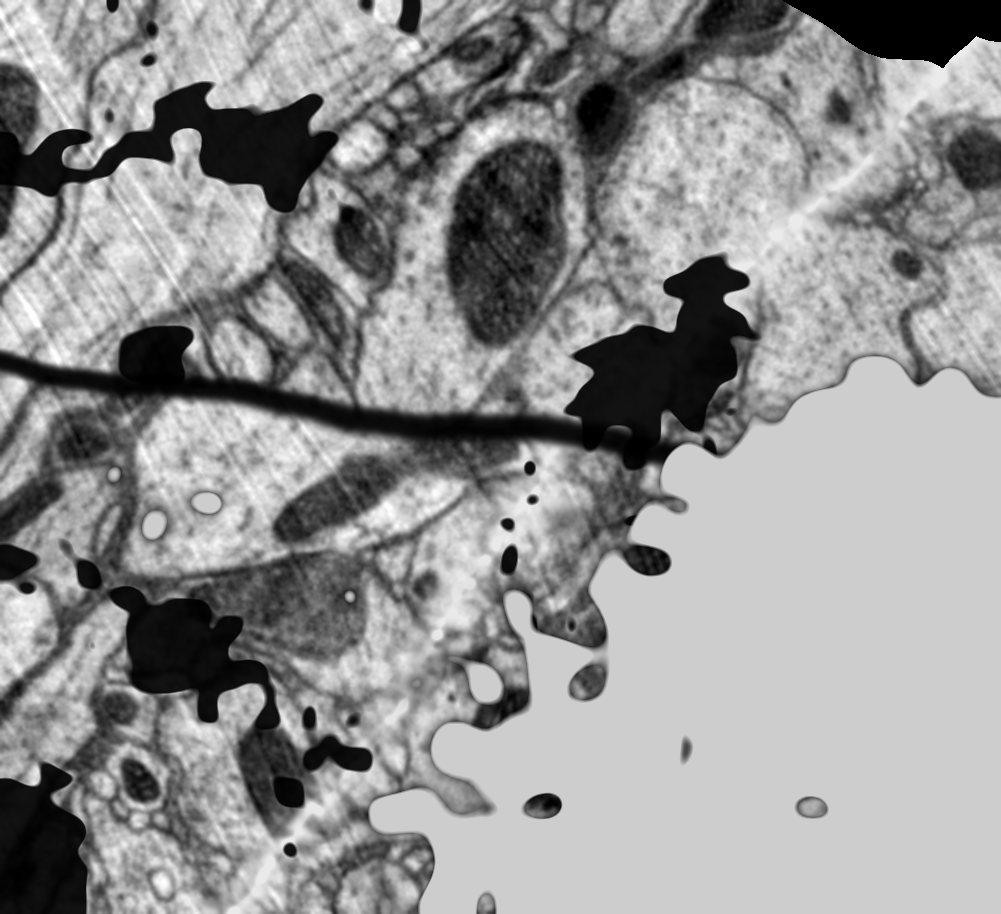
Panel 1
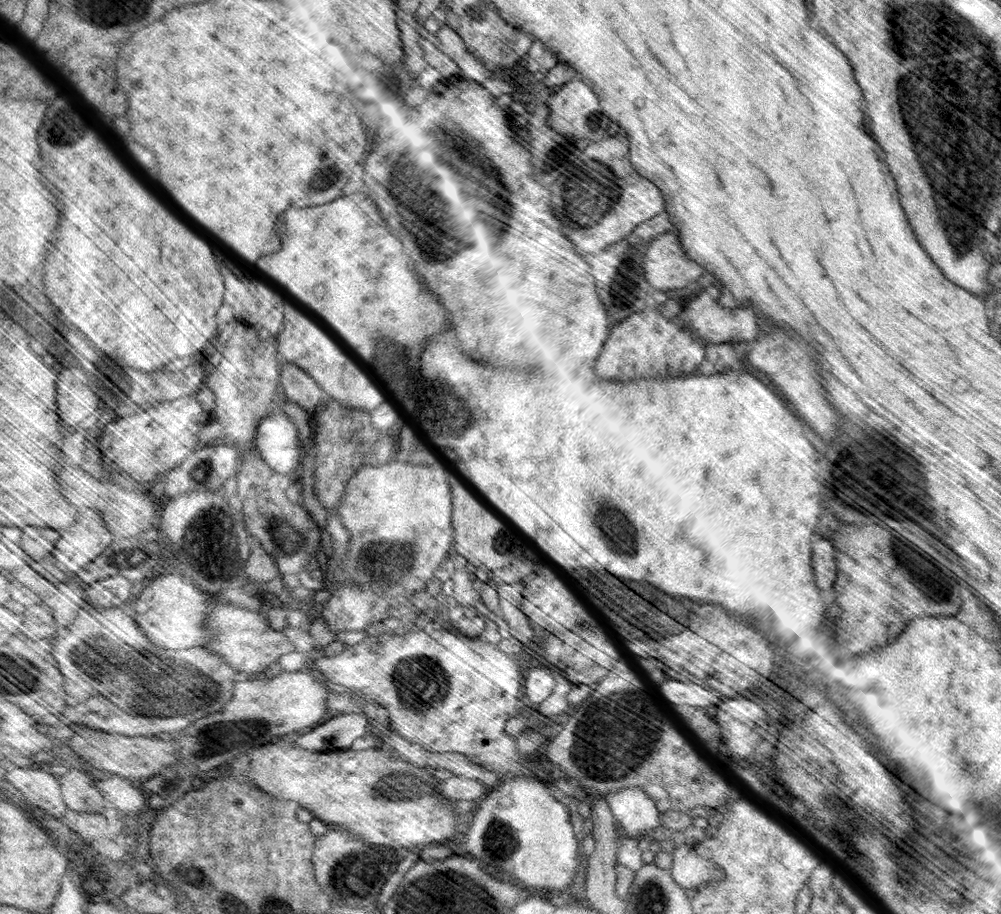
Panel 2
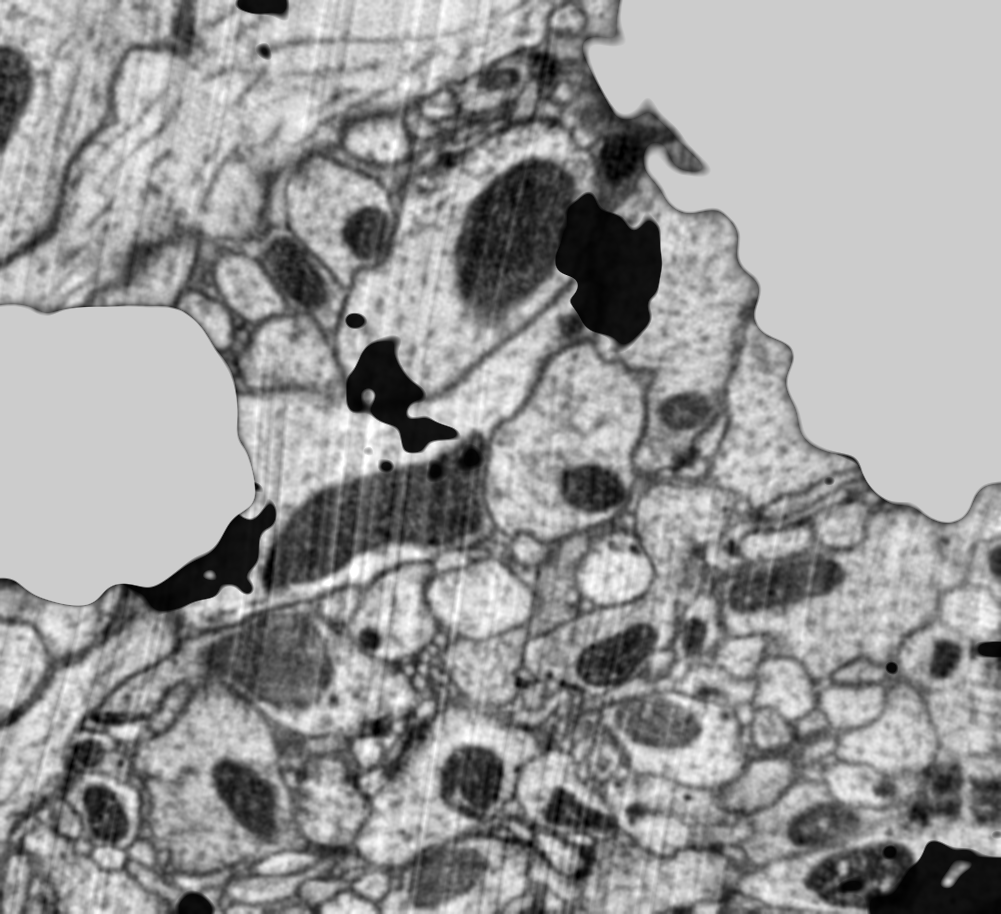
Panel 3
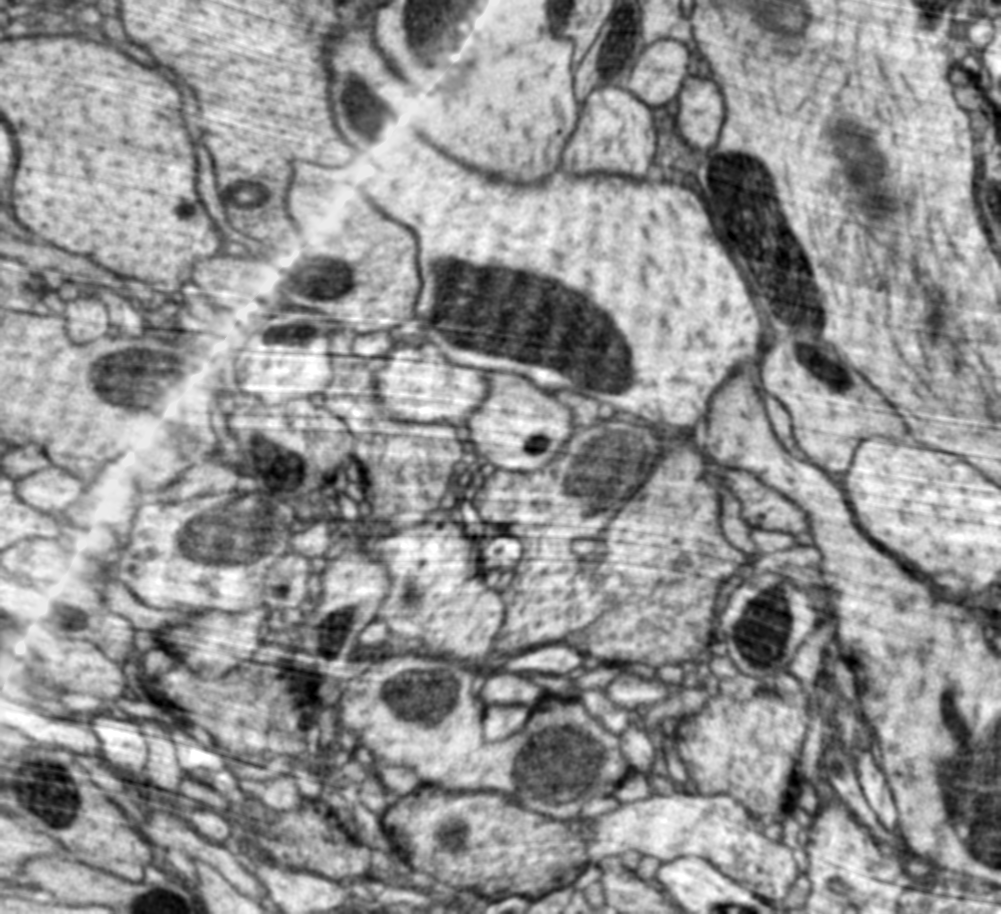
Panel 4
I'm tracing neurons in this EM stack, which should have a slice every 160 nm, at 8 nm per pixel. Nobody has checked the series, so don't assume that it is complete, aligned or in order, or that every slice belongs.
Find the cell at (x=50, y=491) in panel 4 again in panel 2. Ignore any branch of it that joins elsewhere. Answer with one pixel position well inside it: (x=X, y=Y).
(x=1, y=545)

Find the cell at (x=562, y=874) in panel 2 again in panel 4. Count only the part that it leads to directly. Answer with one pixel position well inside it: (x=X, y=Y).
(x=504, y=723)

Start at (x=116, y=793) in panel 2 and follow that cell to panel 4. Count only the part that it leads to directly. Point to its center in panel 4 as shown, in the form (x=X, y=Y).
(x=189, y=754)

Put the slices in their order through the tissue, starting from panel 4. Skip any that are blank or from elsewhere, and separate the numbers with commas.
4, 3, 1, 2

